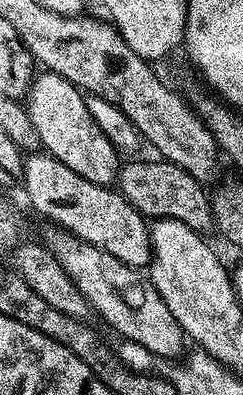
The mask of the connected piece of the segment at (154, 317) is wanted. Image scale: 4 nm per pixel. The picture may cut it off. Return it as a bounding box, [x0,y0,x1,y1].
[42,225,186,359]

